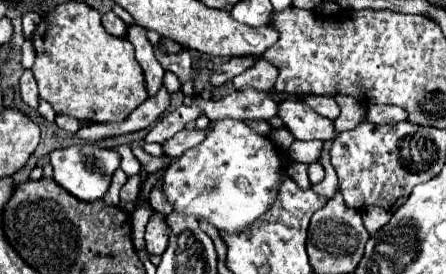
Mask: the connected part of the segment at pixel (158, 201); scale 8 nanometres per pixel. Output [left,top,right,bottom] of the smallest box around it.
[150,184,172,214]

